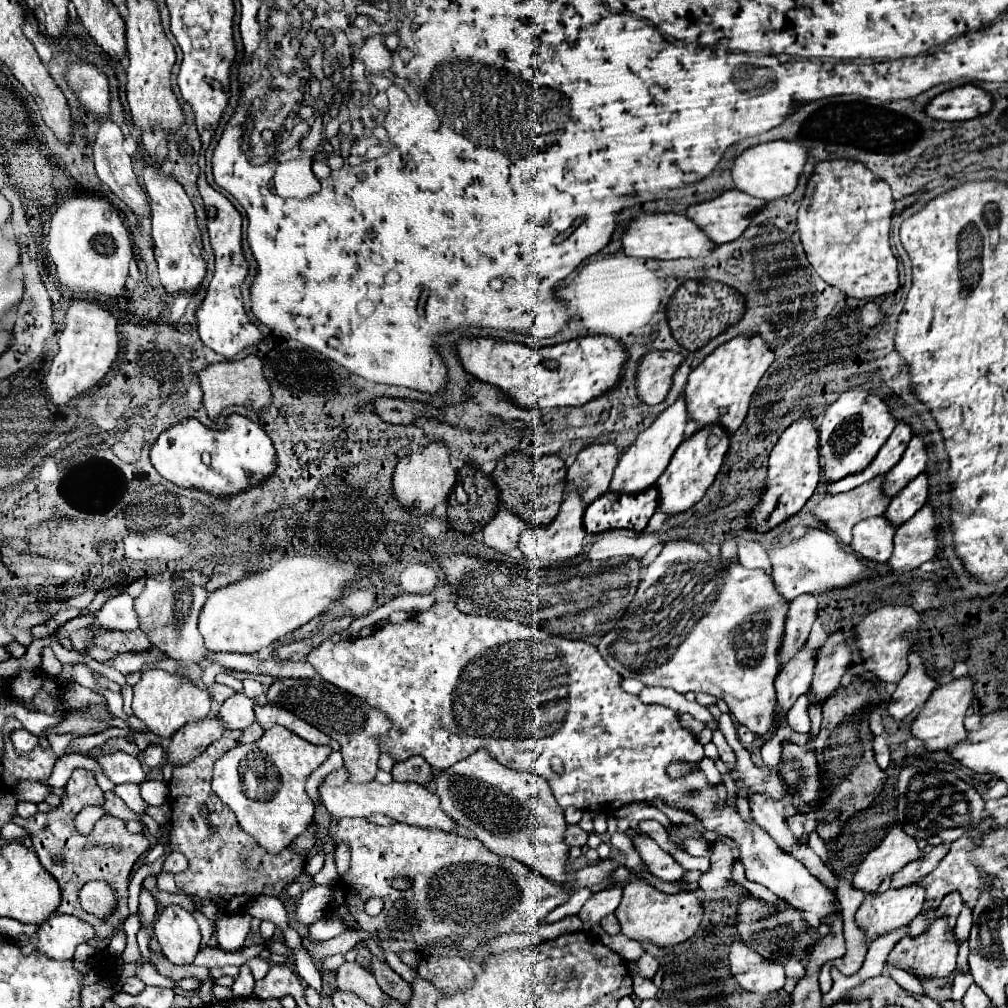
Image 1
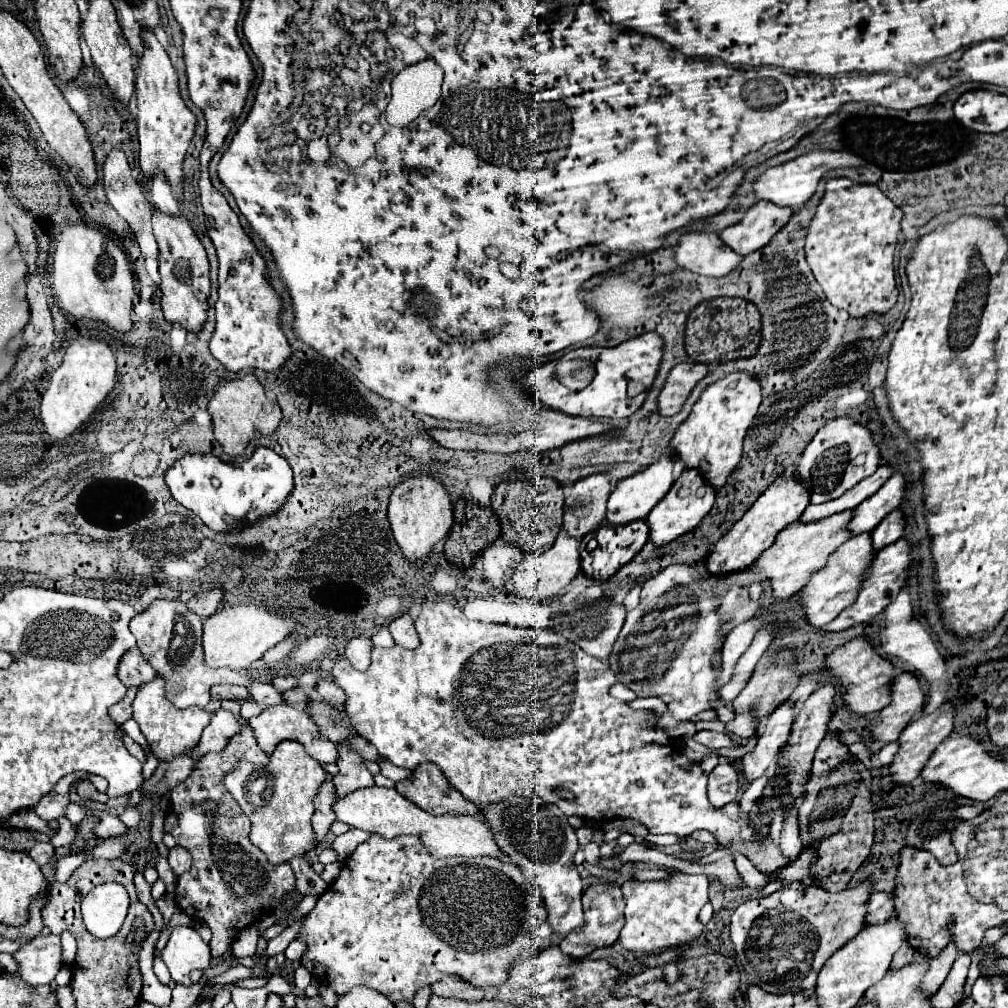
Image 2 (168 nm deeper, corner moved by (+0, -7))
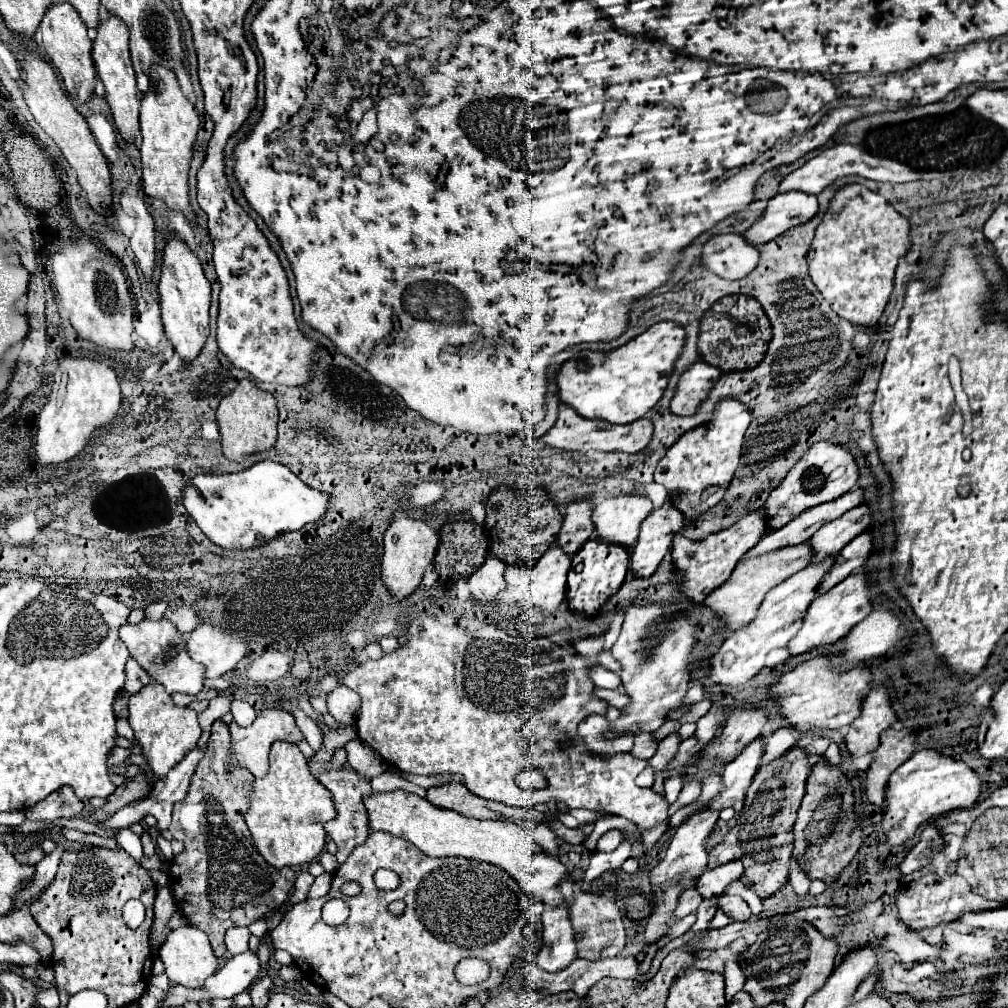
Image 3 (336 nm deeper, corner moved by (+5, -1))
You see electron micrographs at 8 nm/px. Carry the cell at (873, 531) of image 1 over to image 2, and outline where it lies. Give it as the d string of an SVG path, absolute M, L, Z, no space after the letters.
M859 534L849 538L843 546L839 546L835 550L835 554L831 554L831 558L827 558L825 566L819 568L811 580L801 588L801 592L797 592L797 600L805 612L805 618L811 626L821 628L825 624L829 624L831 620L835 620L835 616L847 608L849 604L853 604L853 600L857 598L861 580L869 574L871 570L871 562L873 562L875 554L871 550L871 536L869 534Z

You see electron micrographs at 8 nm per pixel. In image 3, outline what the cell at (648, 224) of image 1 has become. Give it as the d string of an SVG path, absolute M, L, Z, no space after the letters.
M718 234L718 236L712 236L702 246L702 266L720 278L738 280L738 278L746 276L748 272L752 272L756 264L758 264L758 248L750 246L746 240L742 240L740 234Z

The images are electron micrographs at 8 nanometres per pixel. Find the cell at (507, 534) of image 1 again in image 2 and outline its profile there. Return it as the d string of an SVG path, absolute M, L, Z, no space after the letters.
M497 538L483 552L483 580L495 588L505 588L511 580L515 566L523 560L523 554L513 546Z

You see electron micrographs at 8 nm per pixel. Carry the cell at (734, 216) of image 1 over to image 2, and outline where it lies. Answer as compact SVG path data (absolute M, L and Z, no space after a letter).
M761 200L745 212L745 218L739 224L725 228L719 236L737 254L747 256L767 246L771 238L789 222L791 214L793 208L783 208L775 206L773 202Z

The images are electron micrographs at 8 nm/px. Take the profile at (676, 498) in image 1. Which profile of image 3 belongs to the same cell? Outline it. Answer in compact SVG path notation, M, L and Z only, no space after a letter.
M672 498L666 500L658 510L652 510L640 524L640 536L632 548L630 564L636 576L650 576L662 562L674 534L682 532L686 526L686 516L674 508Z

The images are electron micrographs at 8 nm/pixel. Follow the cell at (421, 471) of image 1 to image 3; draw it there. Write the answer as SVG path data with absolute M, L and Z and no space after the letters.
M396 510L394 518L384 534L384 560L382 560L382 580L392 596L398 600L412 594L424 576L426 566L434 560L440 536L426 520L410 516L406 510Z

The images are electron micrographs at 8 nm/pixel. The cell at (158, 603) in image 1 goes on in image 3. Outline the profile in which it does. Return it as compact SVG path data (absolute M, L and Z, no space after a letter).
M144 618L138 624L124 624L120 628L120 638L128 646L130 656L156 680L160 682L168 694L188 694L196 696L204 688L204 668L196 664L186 650L186 634L178 632L168 618L148 620Z

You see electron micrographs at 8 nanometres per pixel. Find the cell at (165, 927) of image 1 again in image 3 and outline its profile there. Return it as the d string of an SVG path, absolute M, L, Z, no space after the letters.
M194 926L172 930L160 946L158 956L166 966L170 982L186 988L200 988L218 968L208 936Z

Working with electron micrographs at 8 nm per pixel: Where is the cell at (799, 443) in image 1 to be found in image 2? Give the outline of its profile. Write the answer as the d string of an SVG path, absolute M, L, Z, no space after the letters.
M791 476L789 480L777 478L757 498L757 502L745 512L745 516L739 522L735 522L733 528L717 544L713 544L707 550L705 564L707 564L709 574L723 578L723 576L729 576L733 572L741 572L747 566L751 566L757 560L757 556L773 544L775 536L783 528L787 528L789 524L793 524L803 514L803 510L807 508L807 504L809 504L809 492L803 486L803 482L799 482L795 476Z

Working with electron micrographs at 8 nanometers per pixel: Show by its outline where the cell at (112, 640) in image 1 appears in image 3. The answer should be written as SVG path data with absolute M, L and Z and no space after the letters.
M128 658L128 662L126 662L126 686L124 686L124 690L128 694L132 694L132 692L142 690L142 686L146 686L148 682L150 682L150 676L146 674L146 670L142 666L138 666L134 658Z

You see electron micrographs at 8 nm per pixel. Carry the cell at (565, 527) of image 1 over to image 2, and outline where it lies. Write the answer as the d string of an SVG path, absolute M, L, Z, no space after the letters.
M565 530L559 532L551 550L543 554L525 554L521 564L513 572L513 594L517 598L527 598L531 602L541 602L561 596L561 590L579 574L579 540L567 536Z

